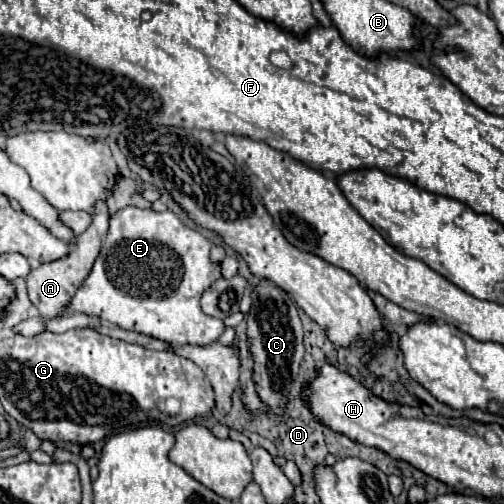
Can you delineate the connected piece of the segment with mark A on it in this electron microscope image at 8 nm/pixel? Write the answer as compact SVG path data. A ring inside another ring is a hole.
M100 201L100 203L94 203L90 227L84 233L76 235L74 243L70 245L70 253L64 259L44 263L44 265L30 271L30 275L26 277L28 295L44 319L54 319L64 311L66 303L72 299L76 289L82 285L82 281L90 273L92 263L94 263L94 259L102 247L102 239L104 239L106 231L108 231L108 207L106 207L106 201Z

